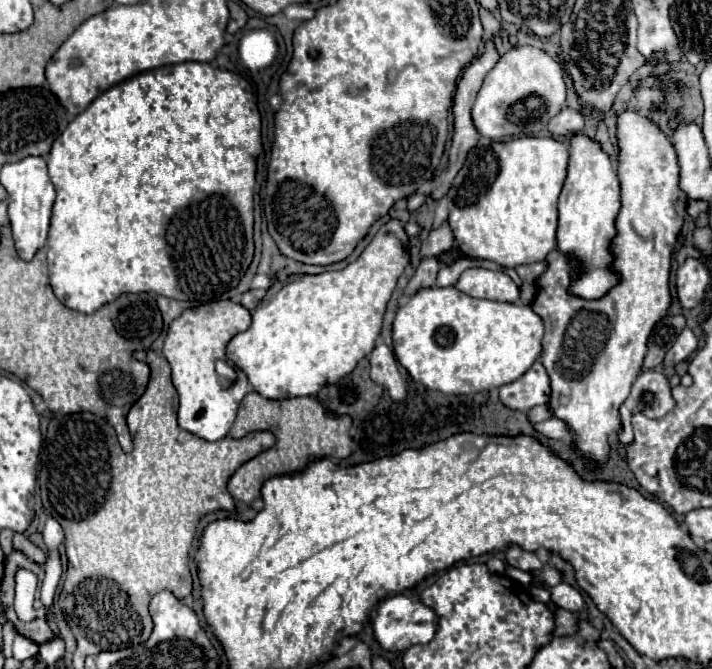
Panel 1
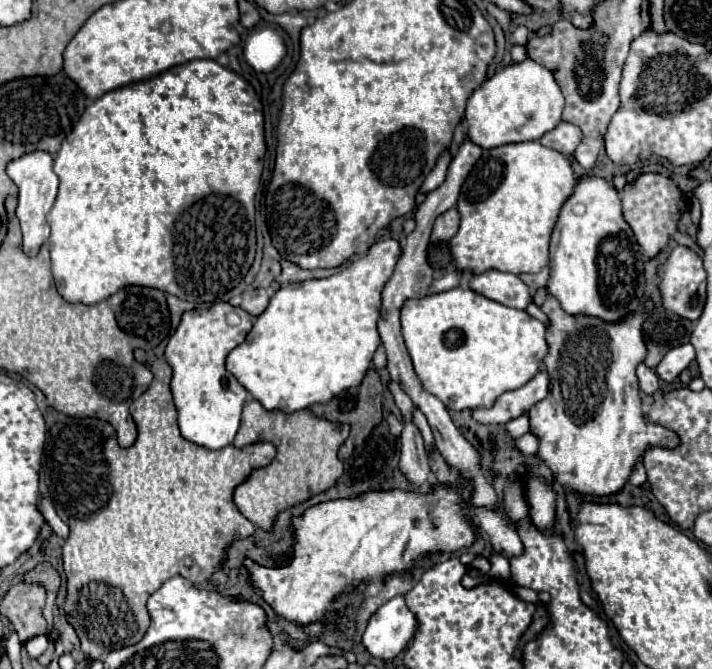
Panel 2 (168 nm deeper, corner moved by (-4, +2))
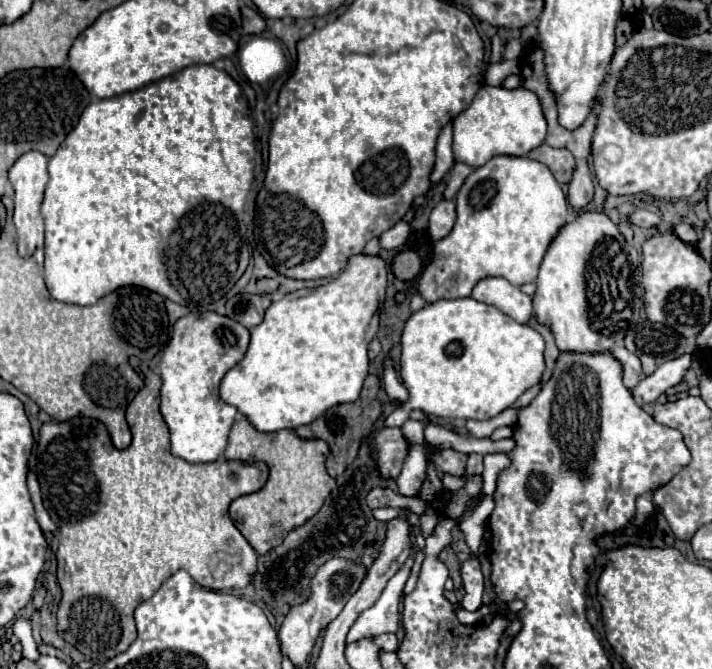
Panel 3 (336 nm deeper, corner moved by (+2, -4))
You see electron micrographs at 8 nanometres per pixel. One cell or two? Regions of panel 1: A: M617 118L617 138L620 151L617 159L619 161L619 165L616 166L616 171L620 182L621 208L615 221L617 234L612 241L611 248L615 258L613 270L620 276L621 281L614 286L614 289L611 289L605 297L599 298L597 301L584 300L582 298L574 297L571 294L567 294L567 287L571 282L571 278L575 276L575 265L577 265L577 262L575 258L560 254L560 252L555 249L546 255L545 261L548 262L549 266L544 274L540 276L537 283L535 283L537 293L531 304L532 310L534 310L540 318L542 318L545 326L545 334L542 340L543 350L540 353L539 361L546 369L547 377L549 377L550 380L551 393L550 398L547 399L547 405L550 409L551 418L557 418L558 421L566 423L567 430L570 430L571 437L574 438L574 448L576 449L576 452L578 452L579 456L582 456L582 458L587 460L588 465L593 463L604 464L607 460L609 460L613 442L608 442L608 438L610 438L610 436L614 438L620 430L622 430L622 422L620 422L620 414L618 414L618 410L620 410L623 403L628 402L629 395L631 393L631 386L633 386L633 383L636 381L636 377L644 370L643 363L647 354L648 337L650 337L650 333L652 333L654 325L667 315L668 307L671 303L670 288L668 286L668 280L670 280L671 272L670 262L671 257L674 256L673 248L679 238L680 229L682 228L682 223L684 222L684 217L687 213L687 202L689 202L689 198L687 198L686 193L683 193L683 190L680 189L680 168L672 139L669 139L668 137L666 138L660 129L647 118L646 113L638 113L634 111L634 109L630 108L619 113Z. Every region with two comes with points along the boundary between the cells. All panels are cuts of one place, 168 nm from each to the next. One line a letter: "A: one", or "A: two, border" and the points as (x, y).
A: one

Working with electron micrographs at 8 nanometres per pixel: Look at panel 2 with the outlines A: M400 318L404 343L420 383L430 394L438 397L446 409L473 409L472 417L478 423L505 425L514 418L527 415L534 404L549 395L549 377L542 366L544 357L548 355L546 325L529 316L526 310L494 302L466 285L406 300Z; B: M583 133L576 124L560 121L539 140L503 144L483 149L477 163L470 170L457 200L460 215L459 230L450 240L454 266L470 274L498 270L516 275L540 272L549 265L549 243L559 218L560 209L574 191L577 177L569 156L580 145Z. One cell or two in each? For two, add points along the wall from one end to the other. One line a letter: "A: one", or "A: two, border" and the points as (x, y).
A: two, border (542, 366), (522, 385), (504, 391), (489, 406), (478, 406), (473, 409)
B: two, border (539, 140), (547, 147), (557, 149), (568, 156)

